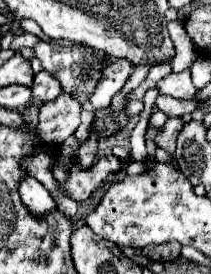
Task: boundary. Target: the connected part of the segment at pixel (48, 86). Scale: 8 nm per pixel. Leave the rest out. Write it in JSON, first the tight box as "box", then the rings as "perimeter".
{"box":[32,71,62,105],"perimeter":[[[40,71],[34,77],[34,85],[32,85],[32,101],[42,105],[46,99],[54,99],[54,95],[60,95],[62,87],[60,81],[54,79],[48,71]]]}

